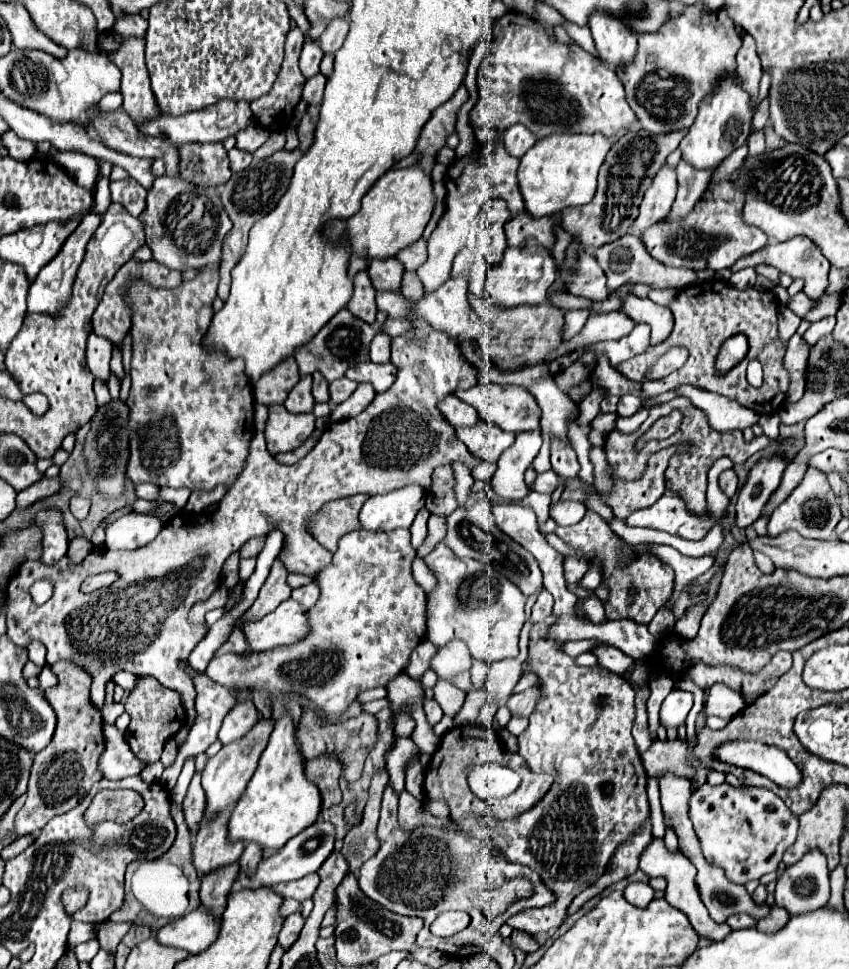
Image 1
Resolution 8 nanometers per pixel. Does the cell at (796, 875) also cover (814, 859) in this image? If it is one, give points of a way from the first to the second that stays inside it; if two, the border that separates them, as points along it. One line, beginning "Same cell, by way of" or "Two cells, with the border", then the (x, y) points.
Same cell, by way of (804, 867)

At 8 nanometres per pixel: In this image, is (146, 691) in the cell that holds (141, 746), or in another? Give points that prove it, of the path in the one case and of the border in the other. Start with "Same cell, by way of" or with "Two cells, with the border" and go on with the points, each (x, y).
Same cell, by way of (152, 725)

